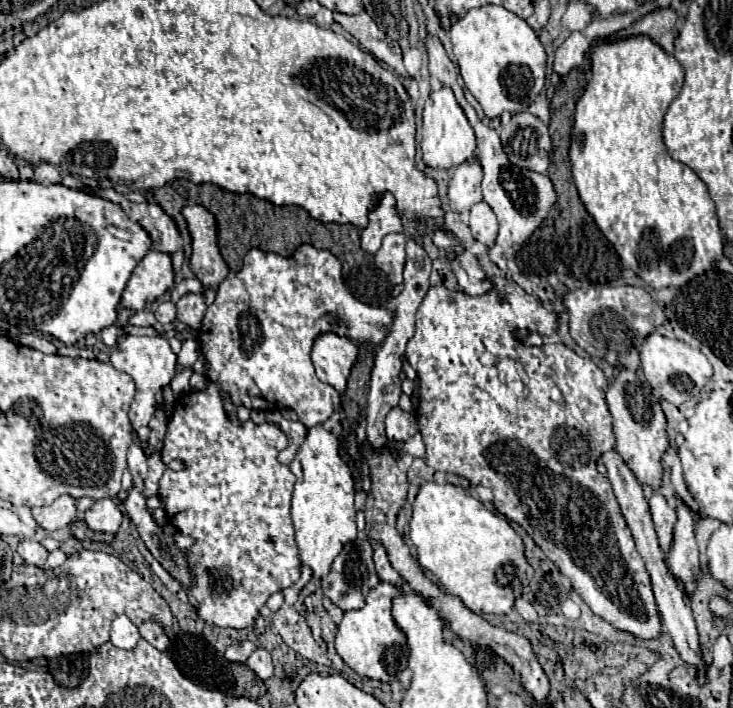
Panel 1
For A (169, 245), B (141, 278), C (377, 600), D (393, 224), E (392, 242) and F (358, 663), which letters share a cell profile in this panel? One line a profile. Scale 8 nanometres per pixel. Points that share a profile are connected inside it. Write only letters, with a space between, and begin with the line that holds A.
A
B
C F
D
E

